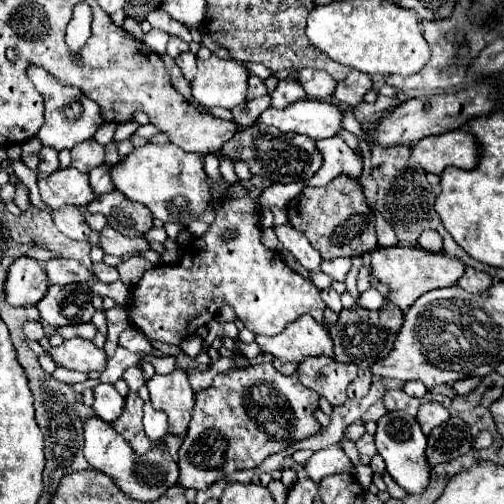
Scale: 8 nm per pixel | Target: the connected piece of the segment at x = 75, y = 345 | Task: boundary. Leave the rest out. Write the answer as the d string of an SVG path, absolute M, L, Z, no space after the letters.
M70 339L64 341L58 347L50 349L50 357L54 359L56 365L72 369L72 371L104 371L108 357L102 349L94 347L92 341L88 339Z

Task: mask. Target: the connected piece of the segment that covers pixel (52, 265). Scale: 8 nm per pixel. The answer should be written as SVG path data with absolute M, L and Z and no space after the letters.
M50 259L46 263L46 275L48 275L48 283L52 285L84 283L92 277L90 271L74 259Z

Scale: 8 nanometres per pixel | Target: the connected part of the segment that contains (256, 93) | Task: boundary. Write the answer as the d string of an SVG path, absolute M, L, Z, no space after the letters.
M250 75L250 79L248 79L248 91L246 91L246 99L262 97L262 95L266 95L266 93L268 93L268 89L266 89L264 81L262 81L262 79L258 79L258 77L254 77L254 75Z

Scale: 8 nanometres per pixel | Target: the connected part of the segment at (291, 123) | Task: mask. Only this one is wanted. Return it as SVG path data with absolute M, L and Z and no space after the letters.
M298 99L284 109L266 109L260 115L260 123L272 125L284 133L304 133L312 139L334 137L342 127L342 111L328 101Z

